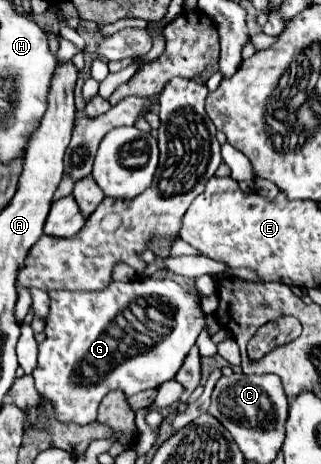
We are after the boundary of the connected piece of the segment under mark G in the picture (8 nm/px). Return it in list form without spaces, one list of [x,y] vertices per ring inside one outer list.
[[[150,277],[146,281],[128,283],[112,281],[102,291],[54,291],[48,295],[50,317],[44,329],[46,339],[38,343],[38,365],[32,371],[32,377],[38,393],[52,403],[54,415],[62,423],[86,425],[96,421],[96,409],[110,391],[120,389],[130,397],[146,389],[158,389],[162,383],[174,379],[204,325],[198,299],[172,279]]]

